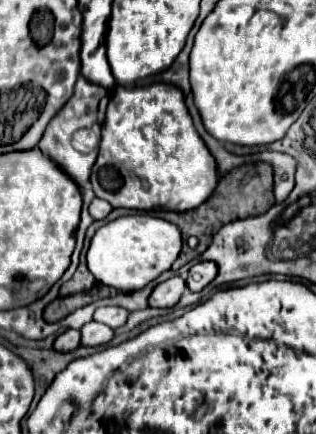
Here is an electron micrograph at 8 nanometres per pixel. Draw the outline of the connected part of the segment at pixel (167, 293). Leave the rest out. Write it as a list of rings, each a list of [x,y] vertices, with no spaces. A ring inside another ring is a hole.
[[[173,276],[165,282],[161,282],[149,296],[149,306],[153,308],[171,308],[179,302],[181,294],[185,290],[185,280],[179,276]]]

